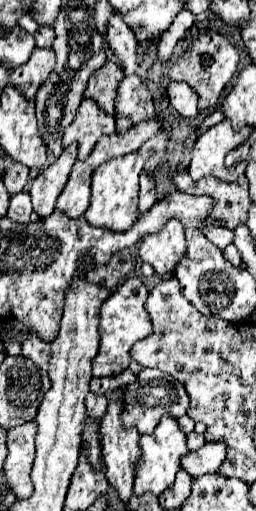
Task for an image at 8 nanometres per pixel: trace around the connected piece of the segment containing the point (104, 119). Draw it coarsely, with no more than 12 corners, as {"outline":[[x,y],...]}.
{"outline":[[85,98],[65,130],[63,146],[77,140],[85,160],[115,118]]}

